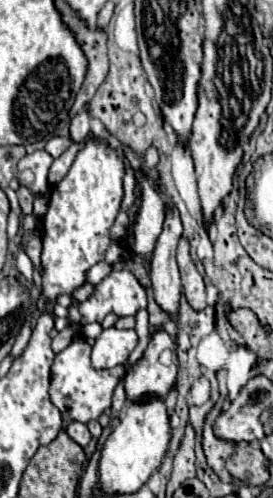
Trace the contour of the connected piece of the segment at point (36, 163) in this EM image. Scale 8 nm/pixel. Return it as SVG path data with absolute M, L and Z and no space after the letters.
M36 150L20 160L16 178L20 180L20 184L28 186L34 194L46 196L50 194L50 184L46 180L50 164L52 164L52 156L46 150Z

